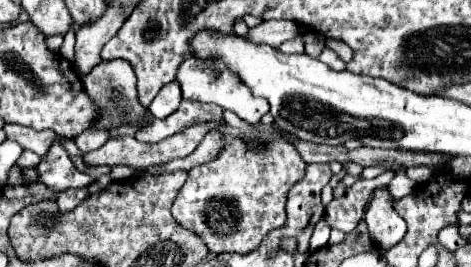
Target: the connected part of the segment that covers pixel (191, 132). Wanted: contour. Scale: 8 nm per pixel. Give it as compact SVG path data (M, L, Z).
M209 122L209 124L197 124L197 126L191 126L183 132L177 132L157 144L143 144L139 142L137 138L133 136L119 136L119 138L109 138L101 148L93 150L93 152L85 152L81 154L83 156L83 162L87 166L99 166L99 164L107 164L107 166L115 166L115 164L121 164L121 166L131 166L133 170L141 172L141 170L147 170L151 166L161 166L161 164L167 164L175 158L185 158L189 156L197 146L199 142L203 140L203 136L209 132L209 128L217 128L221 126L223 122Z

